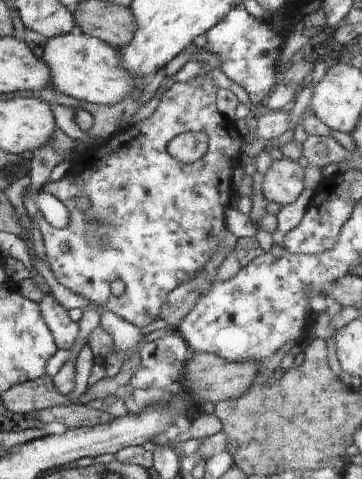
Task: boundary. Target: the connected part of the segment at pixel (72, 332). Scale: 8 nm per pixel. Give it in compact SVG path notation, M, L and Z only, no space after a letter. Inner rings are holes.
M45 293L39 304L41 317L51 330L57 349L71 349L75 342L80 342L81 334L78 322L69 318L68 311L51 295Z

